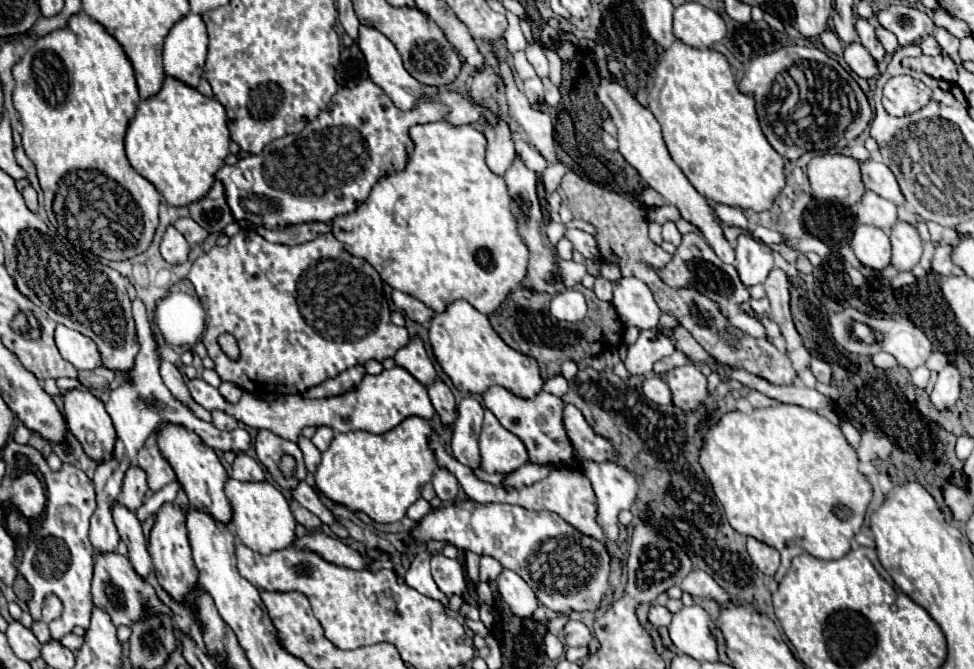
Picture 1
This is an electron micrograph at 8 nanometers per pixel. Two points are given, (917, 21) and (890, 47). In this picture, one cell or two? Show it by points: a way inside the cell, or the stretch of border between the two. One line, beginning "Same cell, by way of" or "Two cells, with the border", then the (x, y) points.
Two cells, with the border (875, 20), (897, 37), (900, 47)

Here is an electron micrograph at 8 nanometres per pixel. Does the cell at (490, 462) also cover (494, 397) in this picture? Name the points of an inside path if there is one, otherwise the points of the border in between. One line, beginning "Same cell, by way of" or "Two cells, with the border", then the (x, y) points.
Two cells, with the border (485, 408), (489, 409), (509, 432), (512, 432), (521, 439), (521, 442), (525, 444), (527, 449), (529, 461)

